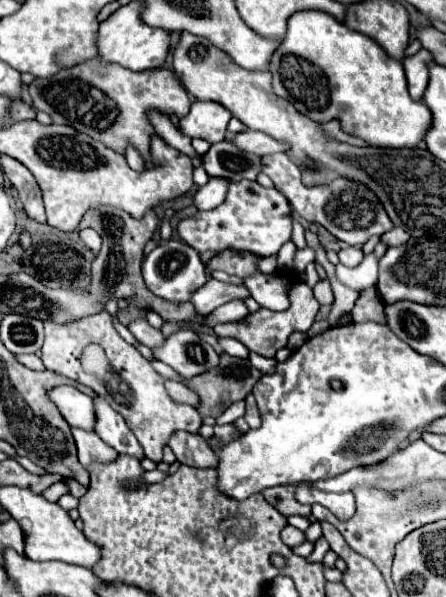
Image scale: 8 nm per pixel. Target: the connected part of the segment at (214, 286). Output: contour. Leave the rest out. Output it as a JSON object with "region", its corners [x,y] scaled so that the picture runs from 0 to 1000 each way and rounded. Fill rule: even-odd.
{"region":[[[469,467],[455,481],[428,491],[424,504],[437,511],[437,521],[446,528],[464,528],[491,511],[522,501],[545,501],[545,497],[558,497],[558,487],[549,477],[518,477],[518,474],[496,474],[487,467]]]}

